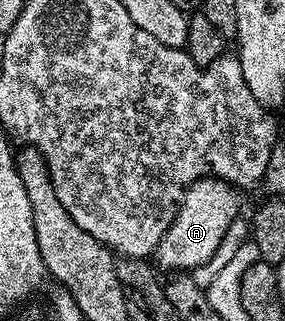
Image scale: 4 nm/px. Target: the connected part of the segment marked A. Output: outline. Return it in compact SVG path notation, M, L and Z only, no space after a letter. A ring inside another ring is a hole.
M201 178L199 182L192 183L174 214L168 232L164 232L160 244L154 249L152 258L157 269L162 272L193 272L200 264L207 262L216 248L220 248L230 225L239 221L238 194L235 187L221 178Z

